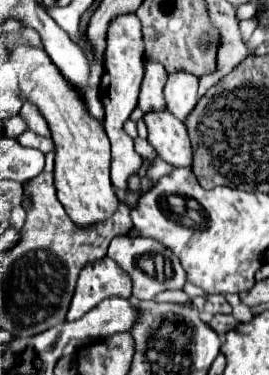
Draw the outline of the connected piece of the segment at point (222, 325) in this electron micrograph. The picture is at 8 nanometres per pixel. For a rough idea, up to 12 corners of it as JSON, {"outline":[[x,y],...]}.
{"outline":[[215,314],[211,328],[223,336],[237,326],[233,316]]}

